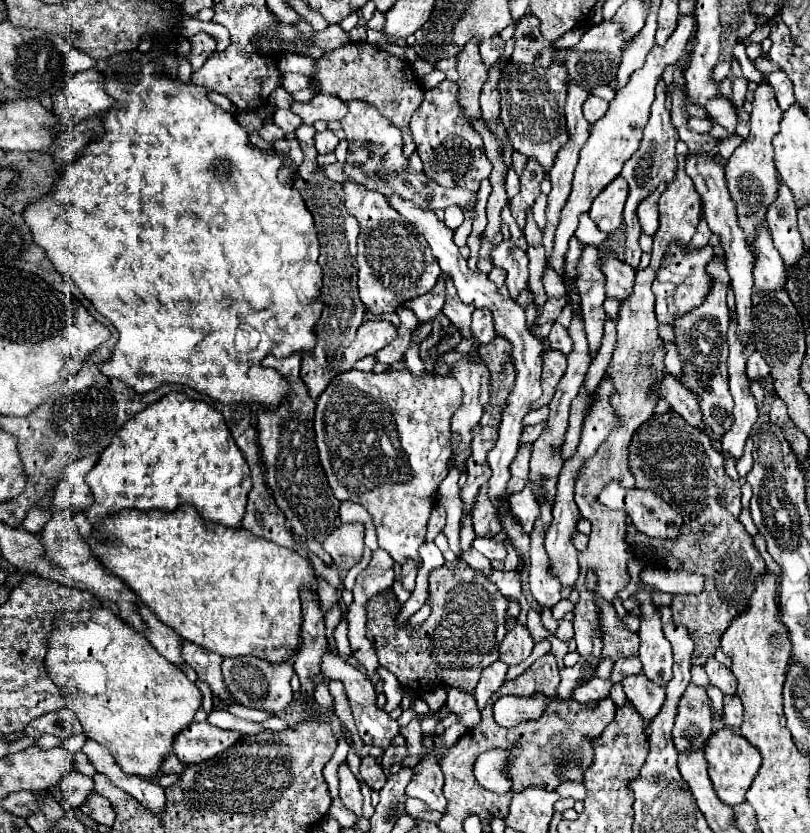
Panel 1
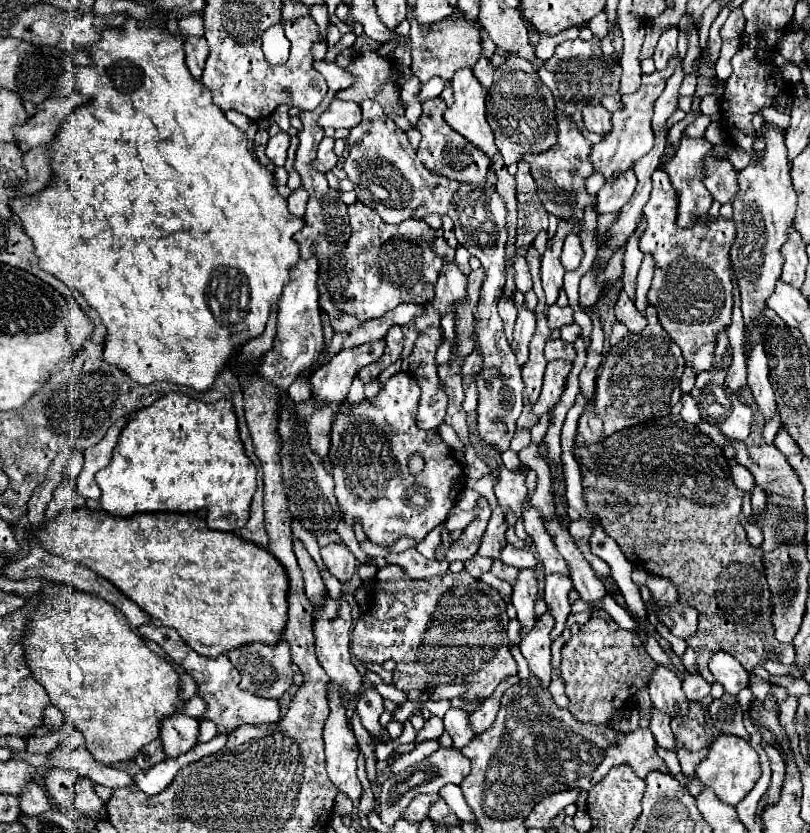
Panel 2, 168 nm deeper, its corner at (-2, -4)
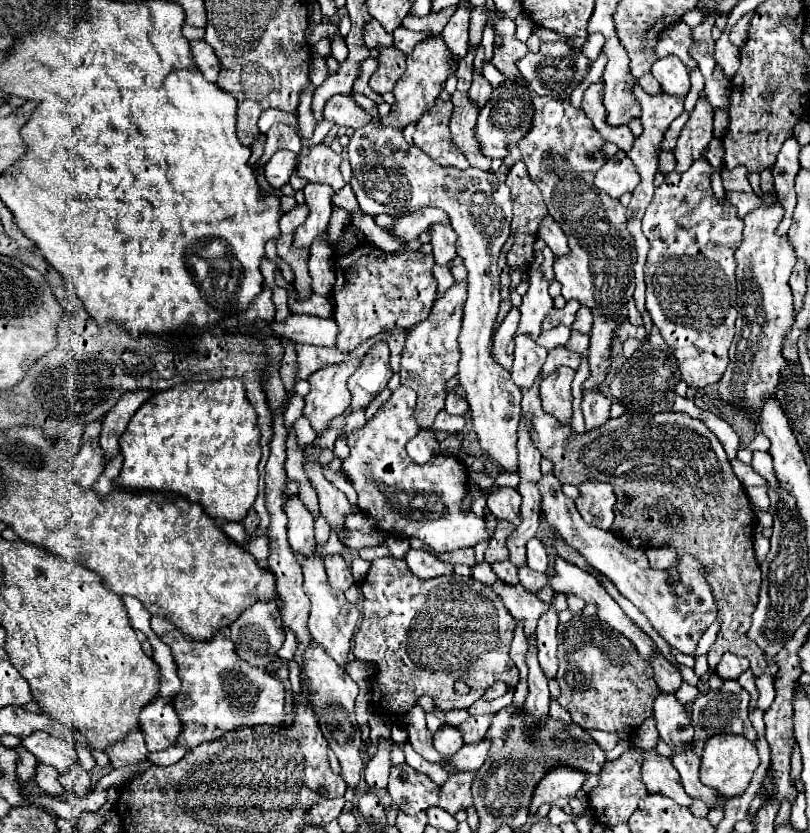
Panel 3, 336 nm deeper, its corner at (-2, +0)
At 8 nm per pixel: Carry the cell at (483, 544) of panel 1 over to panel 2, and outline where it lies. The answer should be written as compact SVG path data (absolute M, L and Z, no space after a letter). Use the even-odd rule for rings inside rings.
M510 543L504 547L500 559L504 559L504 563L514 565L514 567L532 567L532 569L534 569L536 563L538 563L538 559L536 559L530 551L526 551L526 549L516 549L516 547L512 547Z

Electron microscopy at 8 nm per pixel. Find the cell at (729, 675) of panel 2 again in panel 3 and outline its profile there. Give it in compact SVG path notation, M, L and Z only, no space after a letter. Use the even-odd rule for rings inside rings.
M724 653L718 667L716 667L716 673L720 679L738 679L744 671L748 671L748 659L746 657L738 657L734 653Z

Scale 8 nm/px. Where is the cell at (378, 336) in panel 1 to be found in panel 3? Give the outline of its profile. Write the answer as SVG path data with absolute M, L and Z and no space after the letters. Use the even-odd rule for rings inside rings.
M356 357L344 363L326 365L308 377L310 393L304 397L304 415L308 417L318 435L322 435L328 429L330 419L342 415L350 405L346 381L360 365L360 361L362 359Z

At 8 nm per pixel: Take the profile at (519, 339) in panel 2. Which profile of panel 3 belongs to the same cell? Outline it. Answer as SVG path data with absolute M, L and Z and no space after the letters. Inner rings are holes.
M516 335L516 351L514 351L514 365L512 365L512 379L518 387L530 387L538 377L546 349L536 345L530 335Z

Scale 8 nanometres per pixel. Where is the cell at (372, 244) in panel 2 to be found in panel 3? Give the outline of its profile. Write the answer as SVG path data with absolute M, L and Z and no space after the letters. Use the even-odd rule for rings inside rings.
M358 243L344 255L334 257L334 271L336 281L332 287L332 299L334 299L334 321L340 327L338 343L336 347L342 351L352 351L362 341L378 335L386 327L414 327L416 323L424 321L436 301L436 279L432 275L434 267L432 255L426 255L422 251L404 251L404 253L388 253L382 251L370 243Z

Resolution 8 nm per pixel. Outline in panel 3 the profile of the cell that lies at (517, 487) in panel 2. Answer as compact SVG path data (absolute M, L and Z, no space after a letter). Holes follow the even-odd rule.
M500 487L488 497L488 509L496 519L512 521L514 525L520 523L518 509L520 509L520 493L514 487Z

